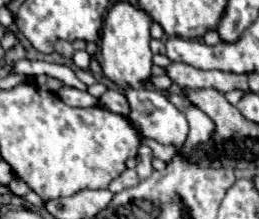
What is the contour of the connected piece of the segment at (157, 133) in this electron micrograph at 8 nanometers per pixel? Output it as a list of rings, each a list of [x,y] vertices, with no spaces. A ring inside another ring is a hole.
[[[125,89],[131,105],[131,125],[149,139],[179,147],[189,133],[185,115],[155,89]]]

